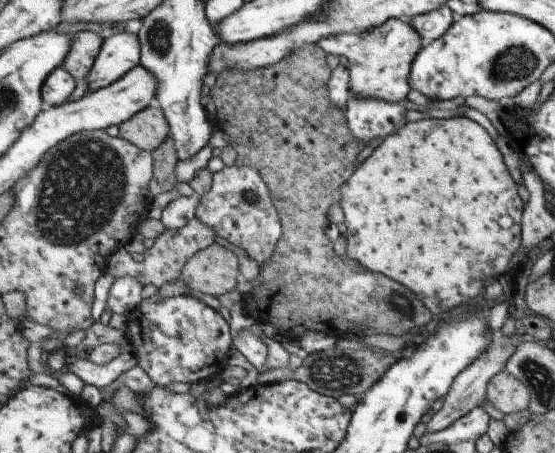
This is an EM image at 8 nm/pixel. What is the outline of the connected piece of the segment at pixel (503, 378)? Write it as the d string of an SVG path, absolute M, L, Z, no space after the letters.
M498 373L488 385L490 403L503 414L527 409L531 395L527 385L512 373Z

